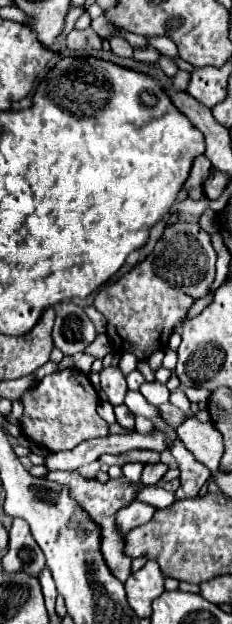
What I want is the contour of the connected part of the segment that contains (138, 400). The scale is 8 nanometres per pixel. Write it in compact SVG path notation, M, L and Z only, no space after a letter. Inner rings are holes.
M128 390L128 394L126 394L126 402L124 402L124 404L130 408L130 412L134 412L134 414L142 414L142 416L150 418L150 420L154 422L154 426L162 426L164 430L172 430L172 428L158 416L156 406L148 404L148 402L144 400L144 396L142 396L138 390Z

